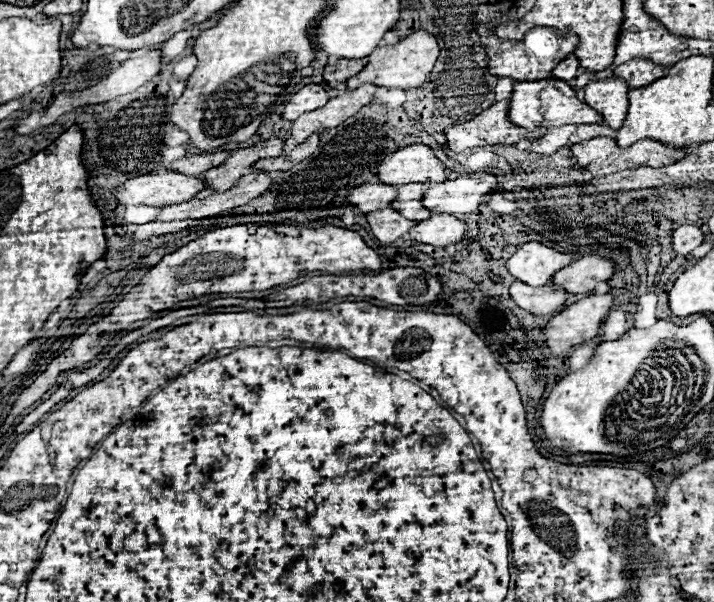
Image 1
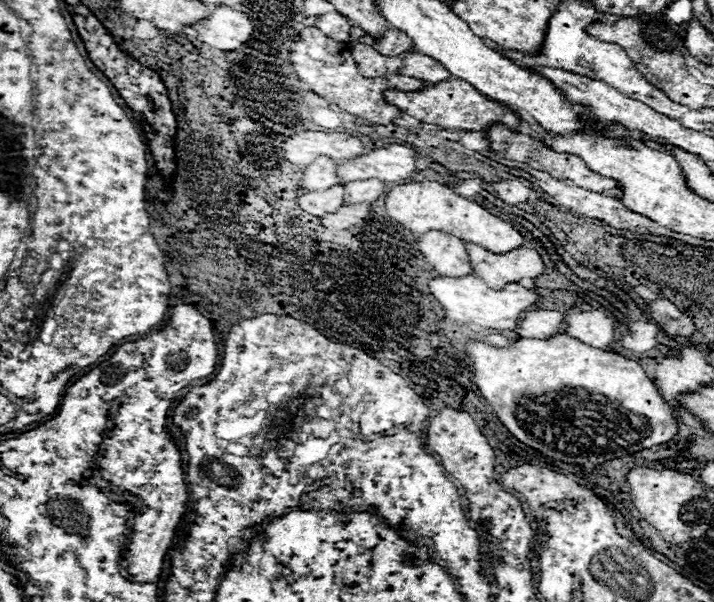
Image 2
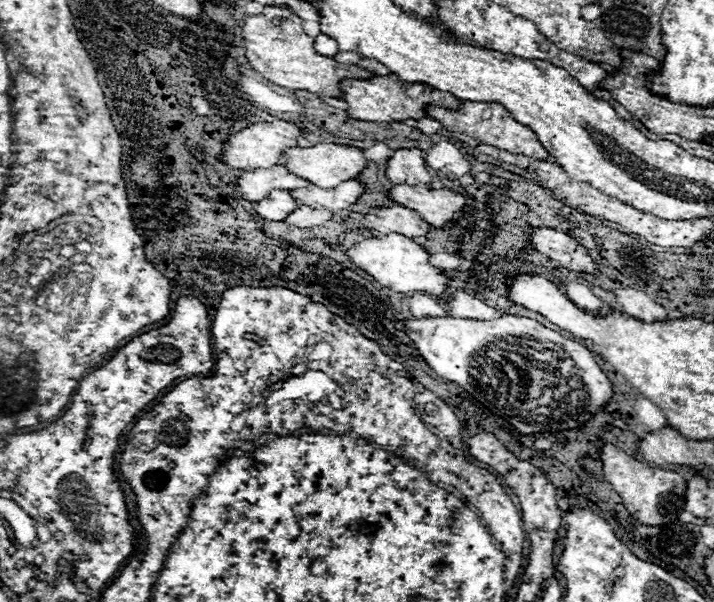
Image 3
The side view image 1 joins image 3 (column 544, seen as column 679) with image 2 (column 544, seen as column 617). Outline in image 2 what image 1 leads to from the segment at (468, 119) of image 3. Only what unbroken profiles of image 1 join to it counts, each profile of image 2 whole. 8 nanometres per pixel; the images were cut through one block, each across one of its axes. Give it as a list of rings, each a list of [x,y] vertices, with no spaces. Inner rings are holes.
[[[494,124],[486,130],[488,140],[490,140],[490,148],[492,152],[496,152],[500,158],[508,158],[508,160],[516,160],[516,162],[524,162],[536,170],[546,170],[548,174],[554,174],[554,178],[558,180],[572,180],[572,184],[586,188],[586,190],[594,190],[594,192],[606,192],[606,190],[614,190],[618,188],[618,182],[610,180],[610,178],[602,178],[600,174],[594,174],[584,162],[582,158],[574,156],[574,154],[566,154],[566,152],[554,152],[548,146],[544,146],[542,140],[520,134],[520,132],[512,132],[502,124]]]

